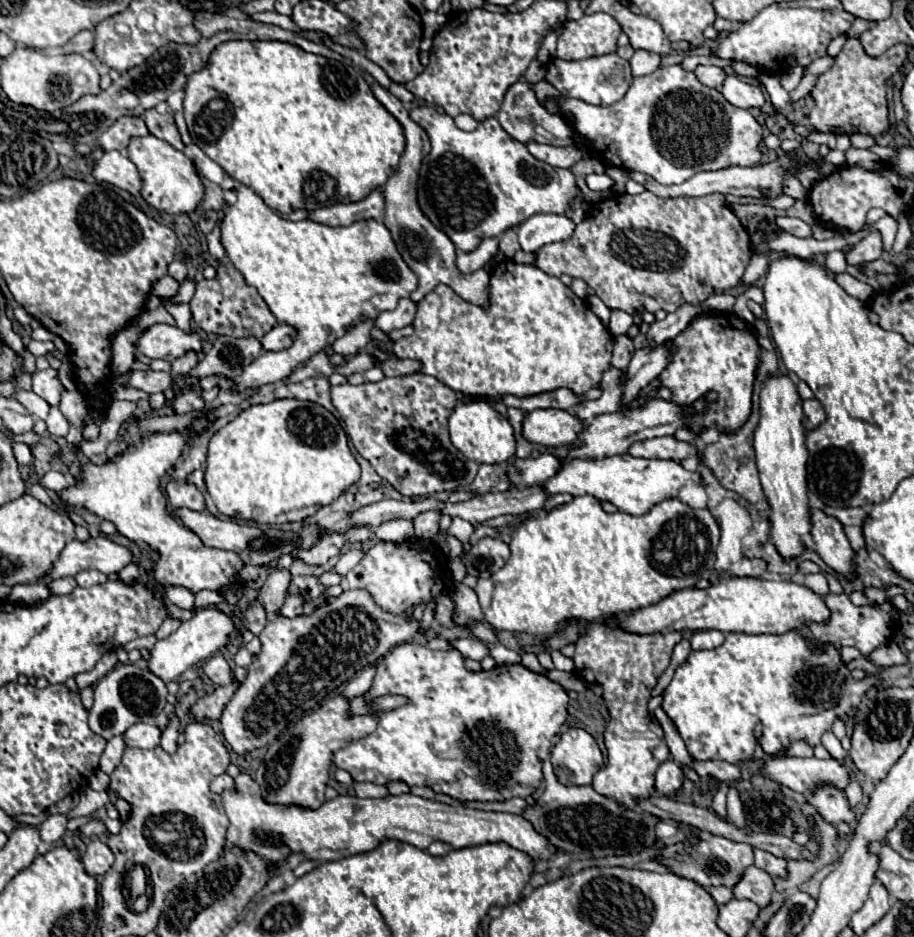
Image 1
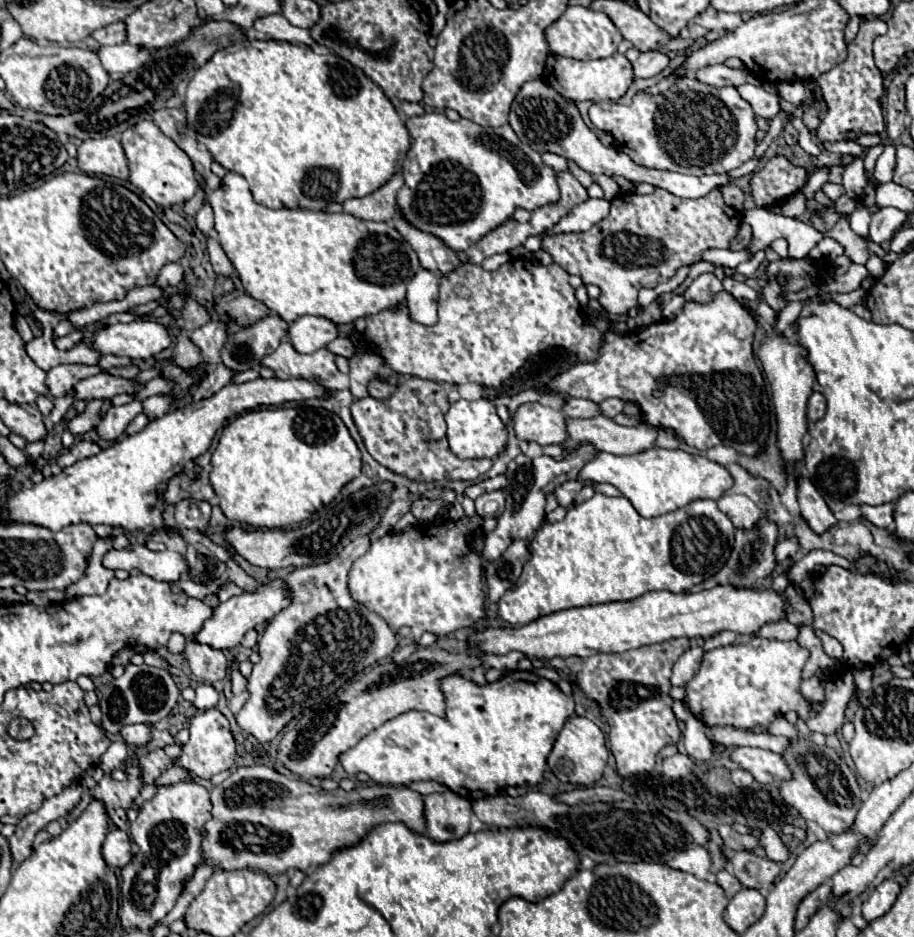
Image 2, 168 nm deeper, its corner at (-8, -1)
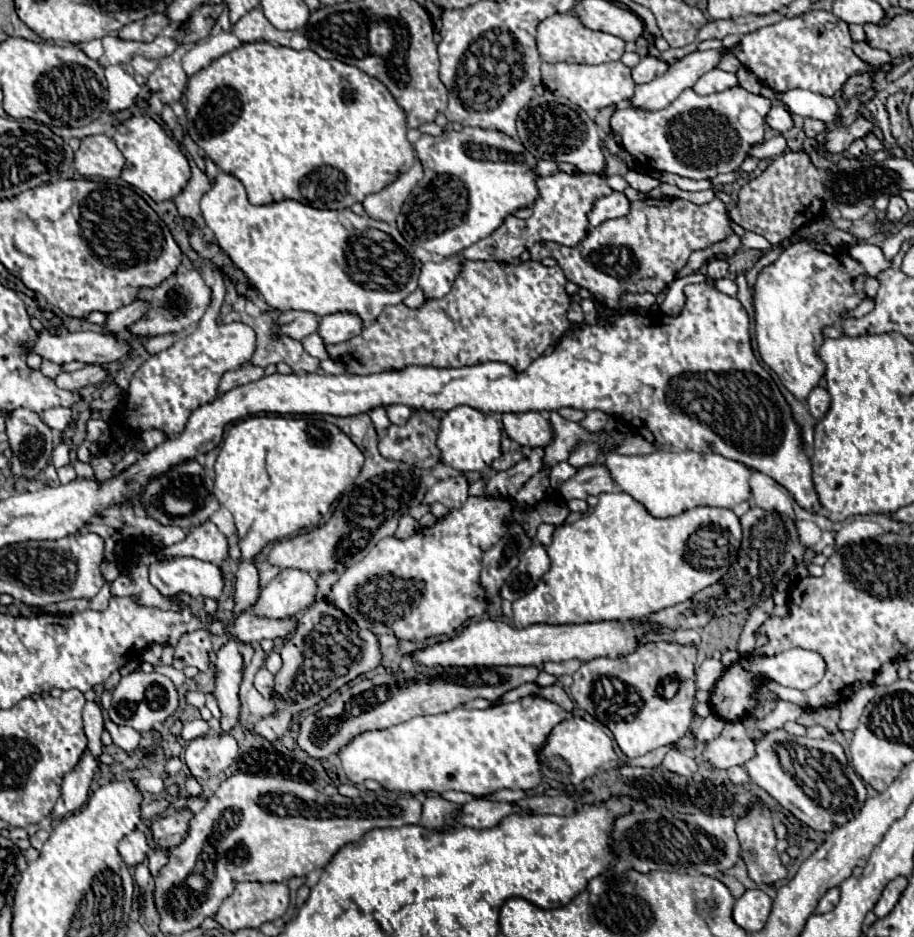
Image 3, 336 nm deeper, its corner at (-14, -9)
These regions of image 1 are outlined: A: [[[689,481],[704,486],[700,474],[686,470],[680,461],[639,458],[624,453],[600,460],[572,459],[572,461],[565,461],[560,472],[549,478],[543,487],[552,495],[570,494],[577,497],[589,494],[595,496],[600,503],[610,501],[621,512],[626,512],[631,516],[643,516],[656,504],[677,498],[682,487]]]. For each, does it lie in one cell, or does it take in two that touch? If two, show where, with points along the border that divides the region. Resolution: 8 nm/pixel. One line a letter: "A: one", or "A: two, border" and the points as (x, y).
A: one

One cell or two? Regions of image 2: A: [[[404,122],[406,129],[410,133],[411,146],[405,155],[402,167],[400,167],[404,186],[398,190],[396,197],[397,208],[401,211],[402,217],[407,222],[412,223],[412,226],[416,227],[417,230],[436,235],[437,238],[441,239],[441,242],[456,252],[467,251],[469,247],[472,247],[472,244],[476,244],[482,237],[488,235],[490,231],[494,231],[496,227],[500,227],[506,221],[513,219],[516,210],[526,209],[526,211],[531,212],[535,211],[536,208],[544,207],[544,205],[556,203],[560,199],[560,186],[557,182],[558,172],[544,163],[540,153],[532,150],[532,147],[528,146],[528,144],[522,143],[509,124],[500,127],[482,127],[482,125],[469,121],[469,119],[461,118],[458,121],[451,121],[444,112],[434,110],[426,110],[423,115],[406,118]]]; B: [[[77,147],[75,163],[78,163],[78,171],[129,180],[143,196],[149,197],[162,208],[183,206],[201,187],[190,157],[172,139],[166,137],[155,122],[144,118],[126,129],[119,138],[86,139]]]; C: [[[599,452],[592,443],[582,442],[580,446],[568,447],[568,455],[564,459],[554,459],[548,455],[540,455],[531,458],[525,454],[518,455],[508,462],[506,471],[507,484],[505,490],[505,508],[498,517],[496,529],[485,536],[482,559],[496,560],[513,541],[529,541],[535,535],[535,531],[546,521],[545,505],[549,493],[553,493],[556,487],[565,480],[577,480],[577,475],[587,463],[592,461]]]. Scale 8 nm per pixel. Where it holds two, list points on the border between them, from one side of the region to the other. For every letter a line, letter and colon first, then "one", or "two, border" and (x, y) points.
A: one
B: two, border (119, 137), (121, 147), (127, 158), (129, 179)
C: one

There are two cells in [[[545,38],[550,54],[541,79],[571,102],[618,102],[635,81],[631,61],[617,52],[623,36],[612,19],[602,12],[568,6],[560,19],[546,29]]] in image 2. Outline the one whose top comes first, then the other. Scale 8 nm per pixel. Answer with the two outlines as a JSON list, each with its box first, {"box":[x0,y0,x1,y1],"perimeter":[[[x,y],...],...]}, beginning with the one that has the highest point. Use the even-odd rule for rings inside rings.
[{"box":[545,6,623,60],"perimeter":[[[568,6],[565,13],[545,32],[551,53],[577,60],[595,60],[610,57],[617,53],[618,45],[623,40],[618,27],[612,19],[602,12],[592,11],[586,7]]]},{"box":[541,52,635,102],"perimeter":[[[550,52],[541,79],[571,102],[618,102],[635,81],[635,75],[631,61],[622,53],[617,52],[603,59],[577,60]]]}]

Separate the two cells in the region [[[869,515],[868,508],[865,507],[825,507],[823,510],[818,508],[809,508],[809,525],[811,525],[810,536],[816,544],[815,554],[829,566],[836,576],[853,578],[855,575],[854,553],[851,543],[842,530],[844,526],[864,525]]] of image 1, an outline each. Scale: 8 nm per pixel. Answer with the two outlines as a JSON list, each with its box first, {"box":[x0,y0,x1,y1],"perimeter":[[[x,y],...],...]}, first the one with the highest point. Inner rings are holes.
[{"box":[809,508,855,578],"perimeter":[[[809,508],[810,536],[816,544],[815,554],[829,566],[836,576],[853,578],[855,575],[854,553],[851,543],[842,530],[842,524],[826,514],[825,509]]]},{"box":[825,507,869,527],"perimeter":[[[825,507],[826,514],[834,516],[842,527],[851,525],[864,525],[867,522],[869,511],[865,507]]]}]

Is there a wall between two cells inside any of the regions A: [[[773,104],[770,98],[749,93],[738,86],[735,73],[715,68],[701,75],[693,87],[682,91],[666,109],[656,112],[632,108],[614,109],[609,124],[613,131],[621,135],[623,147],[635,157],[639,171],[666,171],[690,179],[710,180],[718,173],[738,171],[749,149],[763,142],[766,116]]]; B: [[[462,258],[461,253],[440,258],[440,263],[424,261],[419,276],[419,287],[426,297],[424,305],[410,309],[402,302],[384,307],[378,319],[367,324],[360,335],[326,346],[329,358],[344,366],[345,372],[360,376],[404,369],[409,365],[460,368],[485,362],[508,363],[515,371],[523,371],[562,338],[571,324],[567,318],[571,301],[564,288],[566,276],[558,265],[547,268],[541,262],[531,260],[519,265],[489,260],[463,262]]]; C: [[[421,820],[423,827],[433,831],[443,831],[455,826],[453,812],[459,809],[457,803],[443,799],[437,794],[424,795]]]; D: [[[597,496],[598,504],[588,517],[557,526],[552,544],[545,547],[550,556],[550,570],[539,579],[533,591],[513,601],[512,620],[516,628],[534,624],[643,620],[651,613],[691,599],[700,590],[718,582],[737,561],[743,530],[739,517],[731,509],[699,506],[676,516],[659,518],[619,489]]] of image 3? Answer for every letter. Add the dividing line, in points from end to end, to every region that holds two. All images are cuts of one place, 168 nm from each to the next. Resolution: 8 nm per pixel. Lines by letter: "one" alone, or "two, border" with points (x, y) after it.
A: two, border (737, 86), (730, 86), (723, 90), (702, 95), (691, 89)
B: two, border (463, 262), (461, 271), (452, 281), (448, 292), (440, 297), (426, 298)
C: one
D: one

